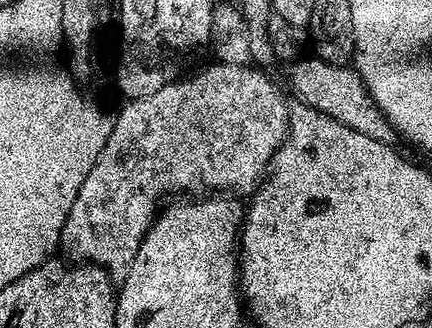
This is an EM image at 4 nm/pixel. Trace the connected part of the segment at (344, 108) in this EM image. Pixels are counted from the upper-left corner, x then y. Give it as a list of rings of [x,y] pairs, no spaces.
[[[303,56],[294,63],[291,70],[291,86],[295,89],[294,97],[306,106],[320,110],[322,114],[333,116],[341,124],[353,128],[353,132],[362,132],[365,136],[373,136],[373,140],[381,140],[388,144],[396,141],[395,129],[389,124],[387,115],[377,108],[375,101],[363,83],[363,75],[350,65],[335,65],[316,57]]]

